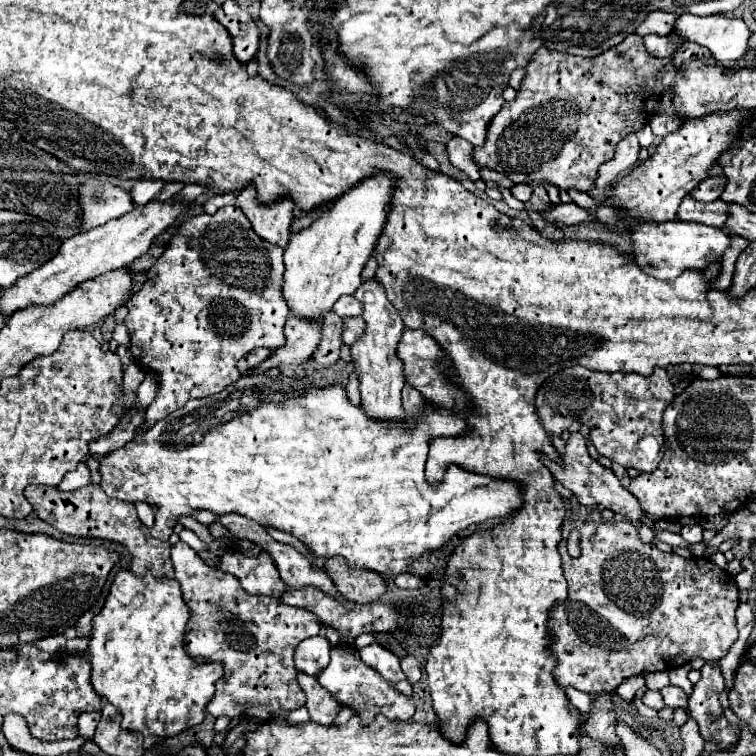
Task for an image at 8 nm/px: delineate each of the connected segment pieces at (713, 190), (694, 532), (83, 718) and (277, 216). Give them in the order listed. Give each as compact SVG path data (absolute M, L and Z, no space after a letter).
M712 176L712 178L706 178L704 182L700 182L700 186L690 192L690 196L696 198L698 202L714 202L720 198L724 186L726 186L724 176Z
M690 524L690 526L682 526L680 536L688 542L688 544L696 544L702 542L702 528L698 524Z
M100 710L80 714L80 718L78 718L78 732L80 732L84 738L92 738L98 722L100 722Z
M248 186L238 194L238 206L250 220L252 230L260 238L274 246L288 248L290 226L294 220L294 202L290 198L284 198L284 202L278 200L270 206L264 206L256 200L256 190Z

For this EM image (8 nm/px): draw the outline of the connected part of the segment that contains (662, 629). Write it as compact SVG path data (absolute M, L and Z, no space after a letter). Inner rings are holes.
M628 520L566 522L562 526L562 536L560 556L568 580L568 598L550 612L548 622L554 634L550 648L556 656L554 680L558 686L572 686L588 694L610 692L630 676L672 670L688 664L692 658L704 658L706 662L720 660L736 642L738 628L734 612L738 608L738 588L734 576L720 570L712 560L660 552L654 544L644 544L636 534L636 526ZM572 530L580 532L580 558L570 558L566 550L566 538Z

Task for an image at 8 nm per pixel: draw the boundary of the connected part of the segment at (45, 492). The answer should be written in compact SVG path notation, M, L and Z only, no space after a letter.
M88 484L84 488L62 492L58 488L50 486L34 486L26 488L24 496L32 504L36 516L48 524L52 524L58 532L76 536L76 538L98 538L98 540L110 540L118 542L128 548L132 556L132 572L144 574L150 570L156 578L174 576L174 568L170 562L170 544L162 540L154 540L150 530L140 524L136 516L136 508L130 502L120 502L118 498L108 498L104 490L98 484Z

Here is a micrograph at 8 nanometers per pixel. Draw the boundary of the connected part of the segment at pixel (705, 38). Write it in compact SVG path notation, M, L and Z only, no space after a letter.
M681 14L673 31L686 41L708 48L710 56L720 64L732 64L744 58L748 50L750 30L740 18L726 18L722 14L698 16Z

